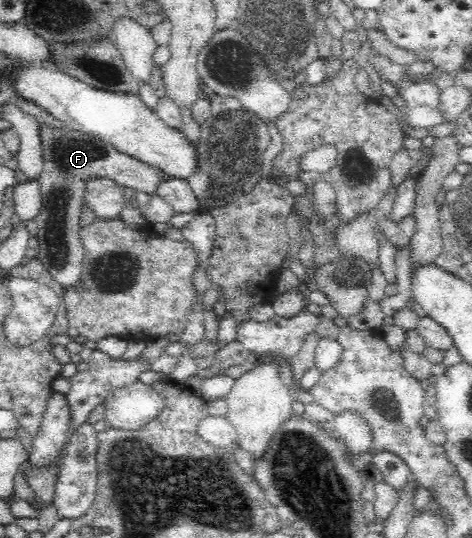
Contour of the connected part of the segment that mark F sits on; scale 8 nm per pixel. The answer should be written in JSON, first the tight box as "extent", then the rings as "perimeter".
{"extent":[35,124,166,292],"perimeter":[[[38,124],[38,136],[42,142],[44,157],[43,171],[39,178],[43,205],[35,218],[39,243],[37,259],[65,292],[82,292],[83,243],[79,233],[84,186],[89,180],[103,178],[114,181],[117,186],[128,191],[140,191],[150,196],[156,194],[156,186],[166,175],[156,167],[120,153],[109,142],[100,141],[67,127],[52,128],[48,124]]]}

